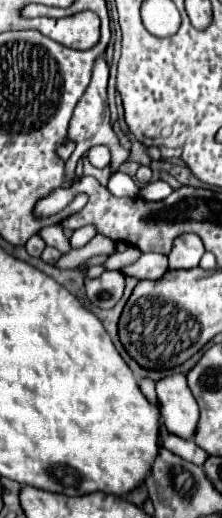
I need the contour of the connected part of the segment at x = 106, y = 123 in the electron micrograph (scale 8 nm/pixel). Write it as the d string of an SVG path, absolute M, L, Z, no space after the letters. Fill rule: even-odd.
M101 54L97 60L95 60L95 66L93 66L93 76L91 76L91 84L87 86L83 98L79 100L75 112L73 112L73 118L71 118L71 124L69 124L69 138L77 144L75 152L71 154L71 158L65 162L65 180L63 180L63 186L61 188L71 188L73 186L73 176L75 176L75 164L79 158L85 156L85 152L91 148L91 146L97 146L97 144L103 144L111 150L111 163L110 163L110 176L118 171L119 166L127 160L129 151L119 146L119 140L113 132L113 126L111 126L111 120L109 120L109 104L107 104L107 78L109 78L109 64L107 64L107 56Z

